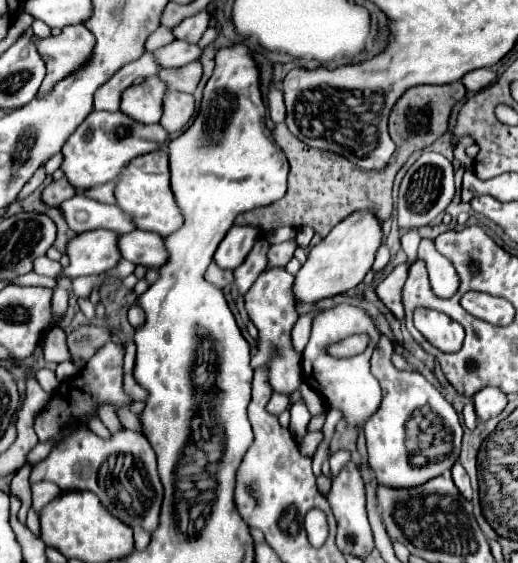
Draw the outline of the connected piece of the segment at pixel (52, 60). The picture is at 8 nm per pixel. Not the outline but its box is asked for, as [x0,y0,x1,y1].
[35,26,95,98]

